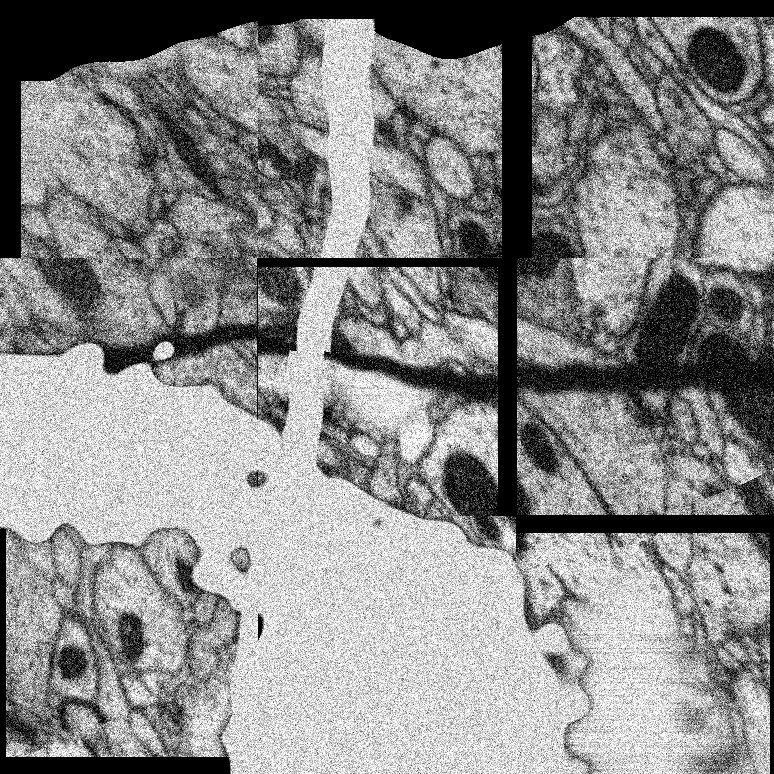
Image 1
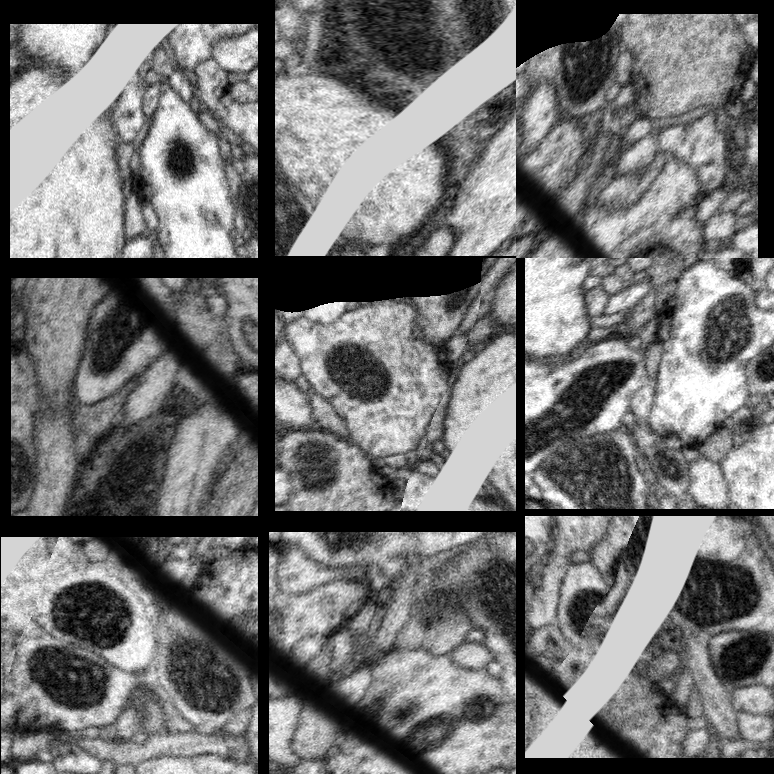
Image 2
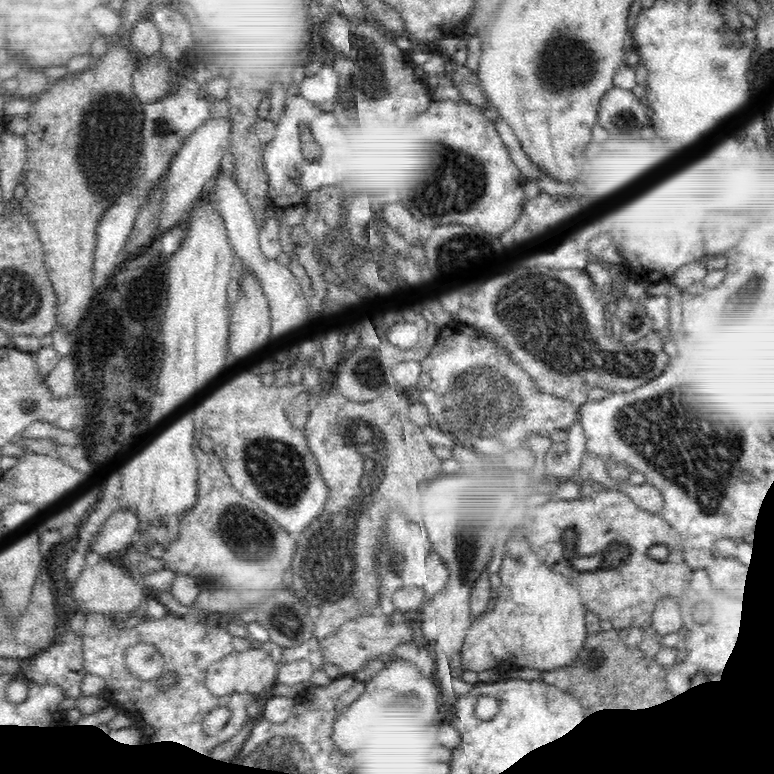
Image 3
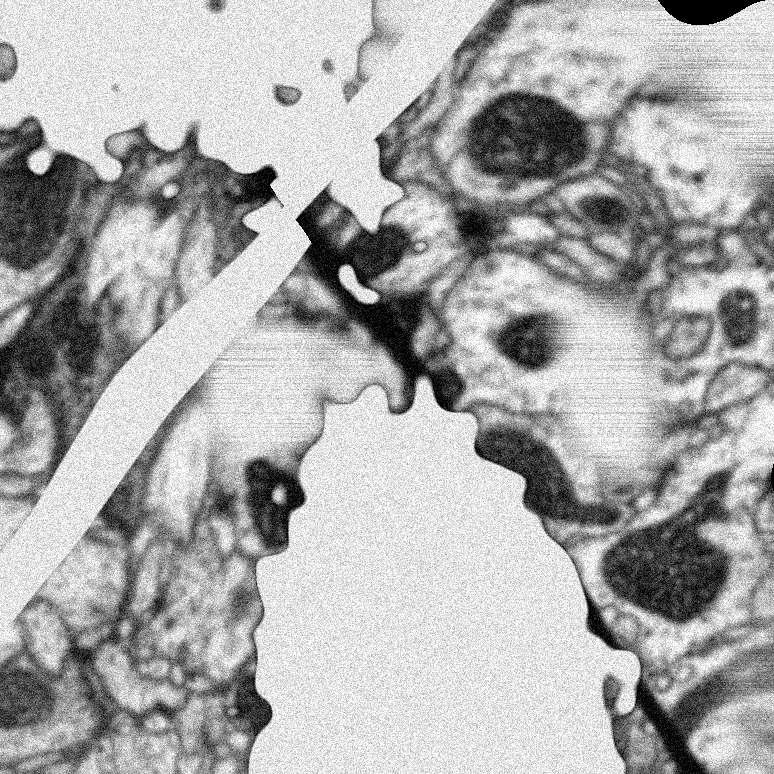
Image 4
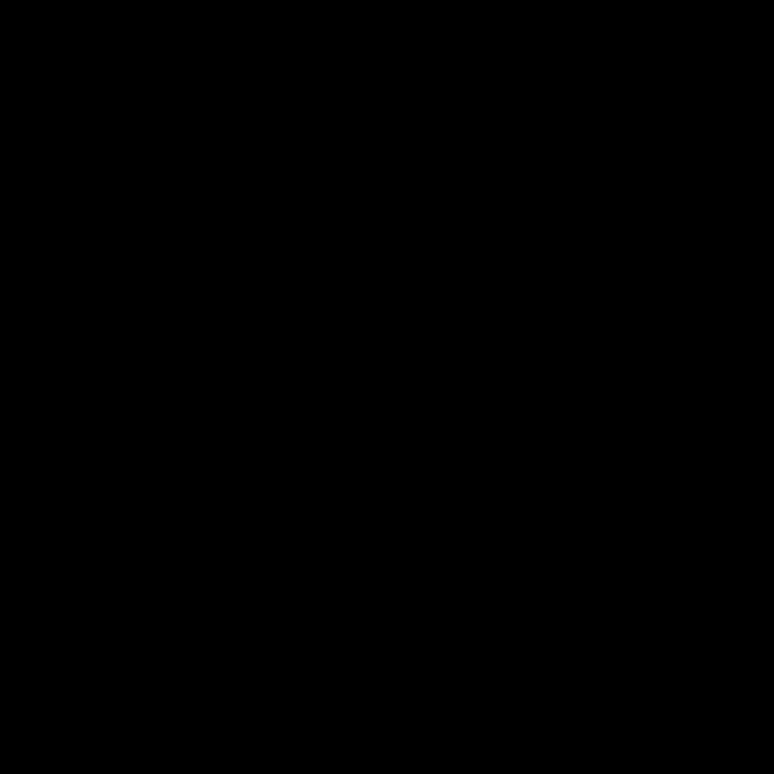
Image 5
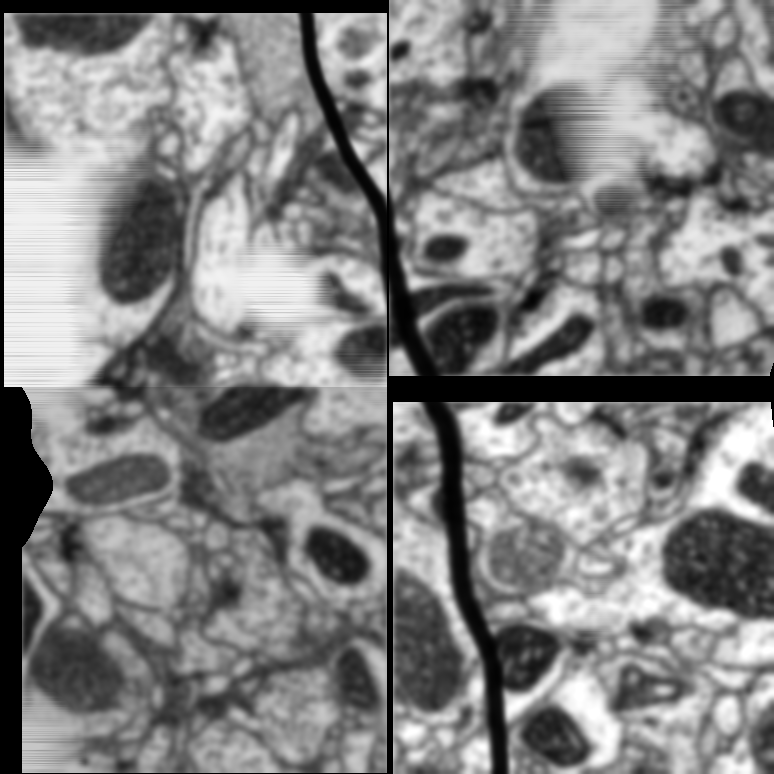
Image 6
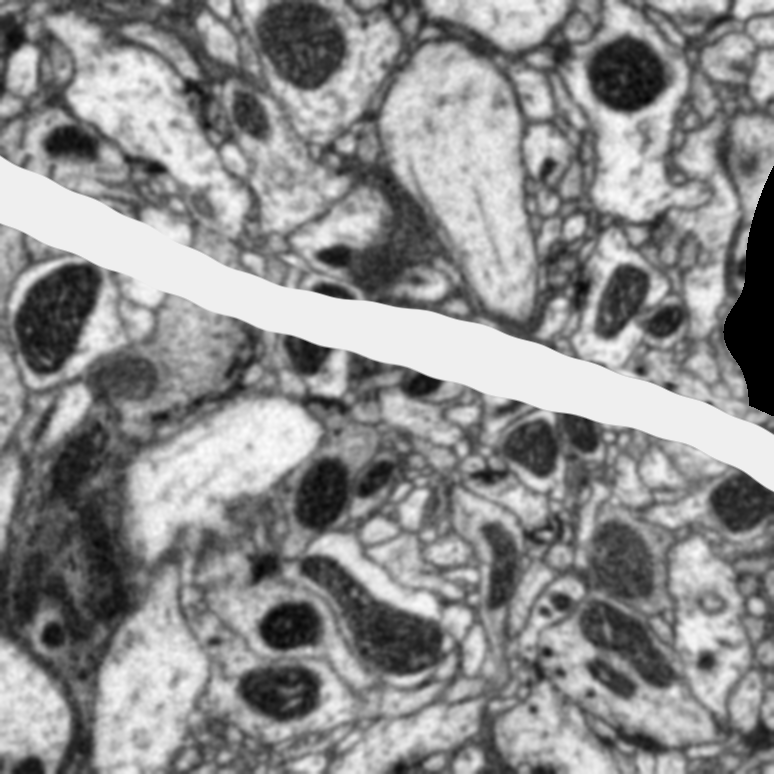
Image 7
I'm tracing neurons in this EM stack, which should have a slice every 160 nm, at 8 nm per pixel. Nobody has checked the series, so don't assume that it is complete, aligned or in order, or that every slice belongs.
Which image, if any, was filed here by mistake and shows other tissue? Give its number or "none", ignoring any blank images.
1

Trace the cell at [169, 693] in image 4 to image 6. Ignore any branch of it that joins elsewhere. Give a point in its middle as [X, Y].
[157, 627]

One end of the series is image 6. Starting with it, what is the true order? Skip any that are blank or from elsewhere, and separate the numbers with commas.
6, 4, 3, 2, 7

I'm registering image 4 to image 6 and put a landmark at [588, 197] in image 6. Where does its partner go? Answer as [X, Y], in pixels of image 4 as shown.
[566, 205]

